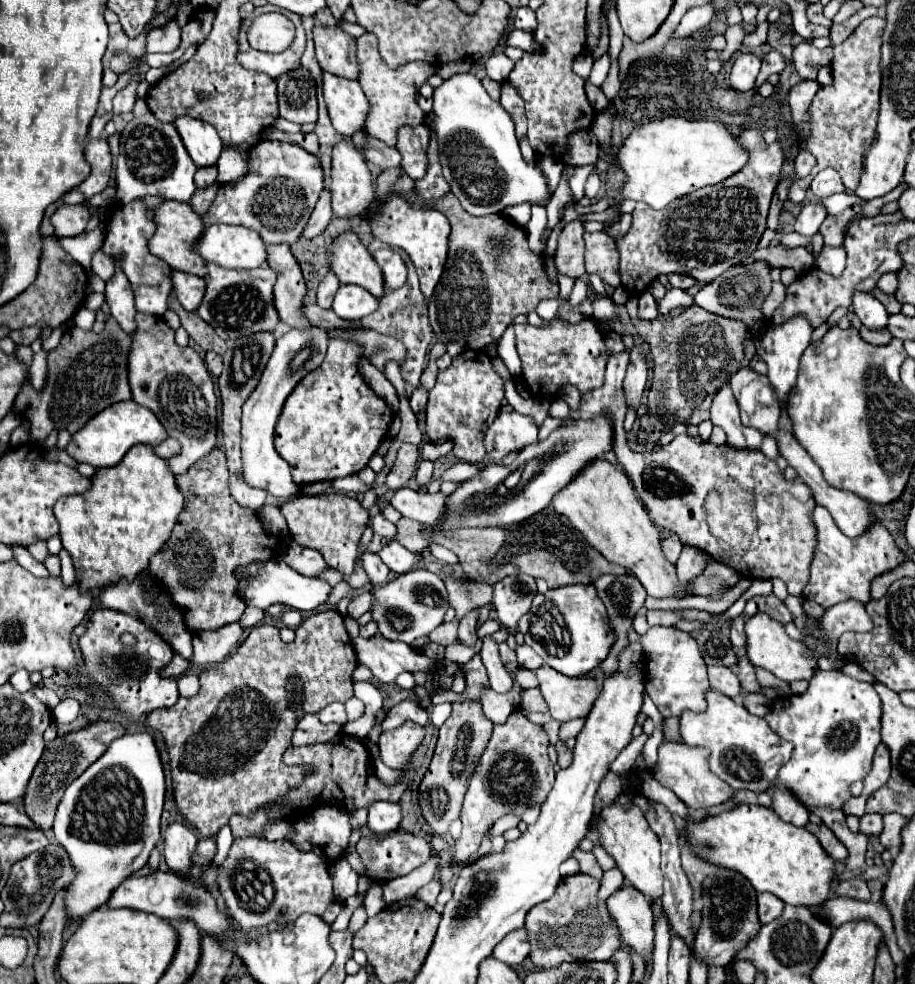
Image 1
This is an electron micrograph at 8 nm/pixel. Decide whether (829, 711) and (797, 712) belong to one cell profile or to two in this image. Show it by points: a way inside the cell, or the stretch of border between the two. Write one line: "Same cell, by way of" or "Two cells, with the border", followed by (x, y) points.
Same cell, by way of (812, 717)

